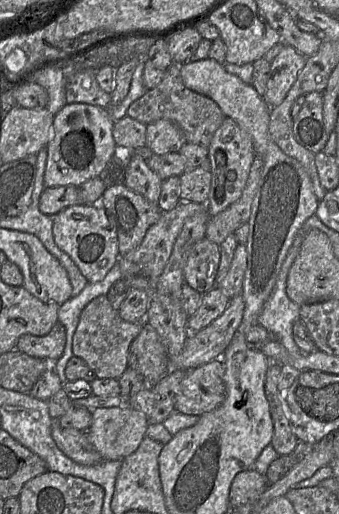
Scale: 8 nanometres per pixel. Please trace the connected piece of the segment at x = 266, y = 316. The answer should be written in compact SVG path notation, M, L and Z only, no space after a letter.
M302 234L290 248L272 294L258 317L258 323L273 333L293 356L304 356L318 350L313 342L294 335L293 323L300 319L301 305L292 301L286 291L288 272L299 253L301 242Z

